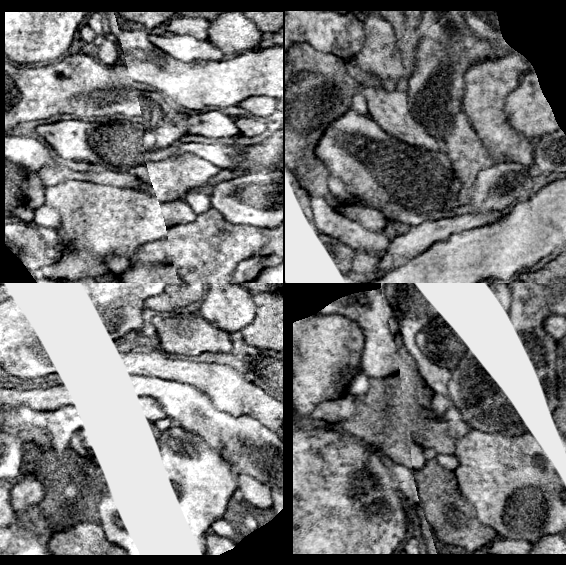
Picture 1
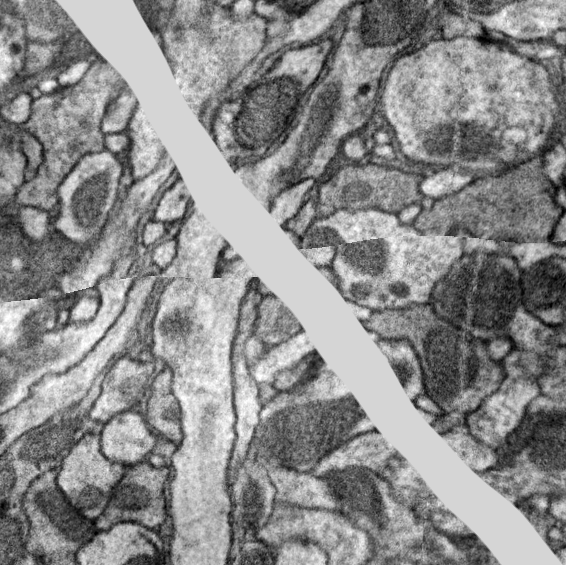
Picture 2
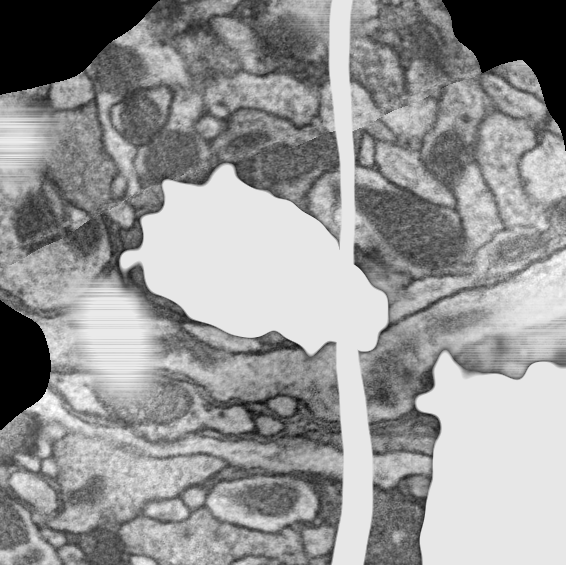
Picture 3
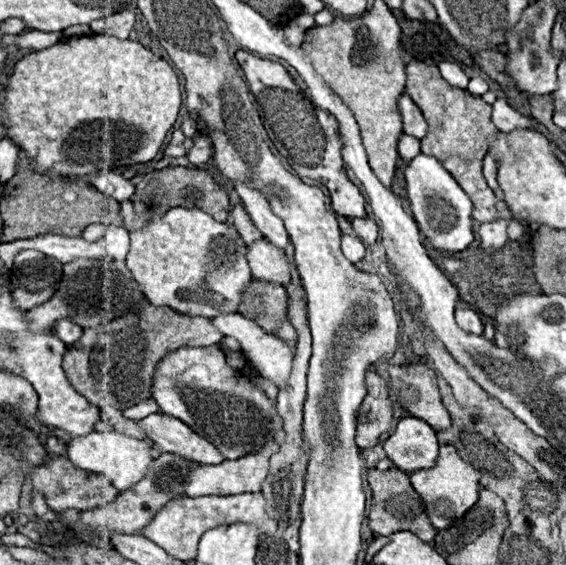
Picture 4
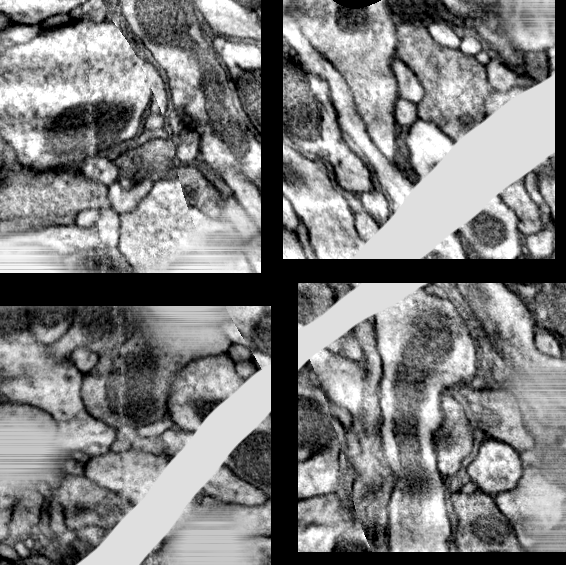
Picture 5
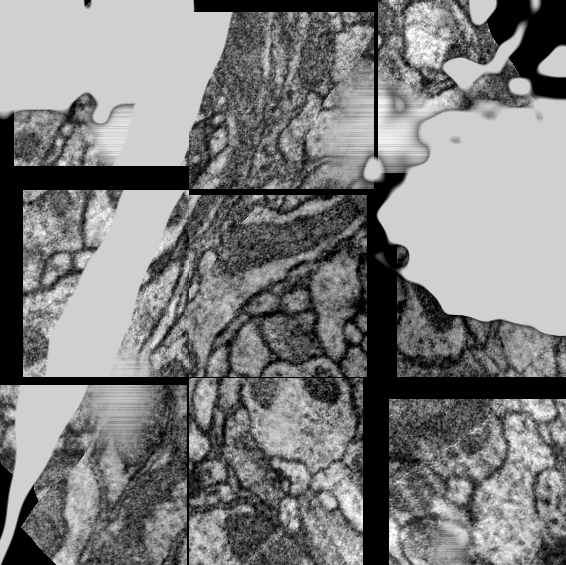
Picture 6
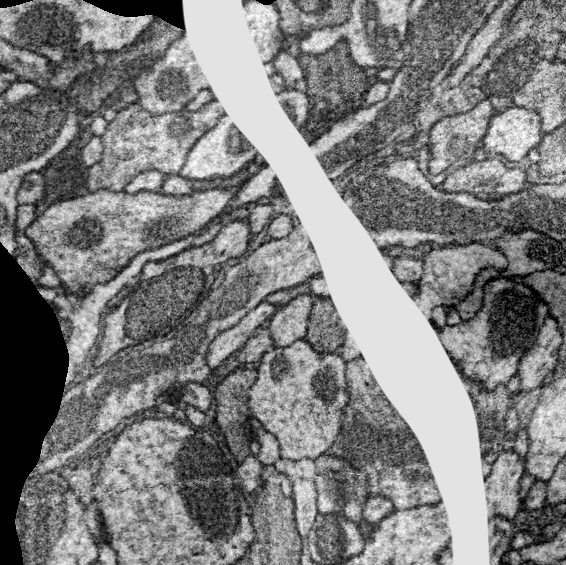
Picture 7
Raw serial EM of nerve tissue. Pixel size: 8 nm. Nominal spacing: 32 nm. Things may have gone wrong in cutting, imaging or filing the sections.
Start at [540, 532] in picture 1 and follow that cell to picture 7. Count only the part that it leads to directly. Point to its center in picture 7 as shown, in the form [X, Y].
[299, 400]

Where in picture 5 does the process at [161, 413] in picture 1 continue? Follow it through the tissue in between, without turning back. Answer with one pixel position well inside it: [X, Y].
[545, 343]

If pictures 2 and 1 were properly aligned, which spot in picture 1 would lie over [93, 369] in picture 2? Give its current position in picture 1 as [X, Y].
[189, 369]

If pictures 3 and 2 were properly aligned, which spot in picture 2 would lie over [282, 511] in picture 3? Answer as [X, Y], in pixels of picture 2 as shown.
[72, 206]

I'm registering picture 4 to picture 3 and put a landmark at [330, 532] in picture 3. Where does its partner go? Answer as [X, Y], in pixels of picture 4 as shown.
[489, 250]

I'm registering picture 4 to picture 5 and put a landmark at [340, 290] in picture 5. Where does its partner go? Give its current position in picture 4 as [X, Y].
[293, 290]

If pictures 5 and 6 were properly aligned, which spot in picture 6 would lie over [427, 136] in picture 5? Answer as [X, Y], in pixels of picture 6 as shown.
[96, 231]

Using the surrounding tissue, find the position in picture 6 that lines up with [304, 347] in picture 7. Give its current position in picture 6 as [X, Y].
[280, 368]

